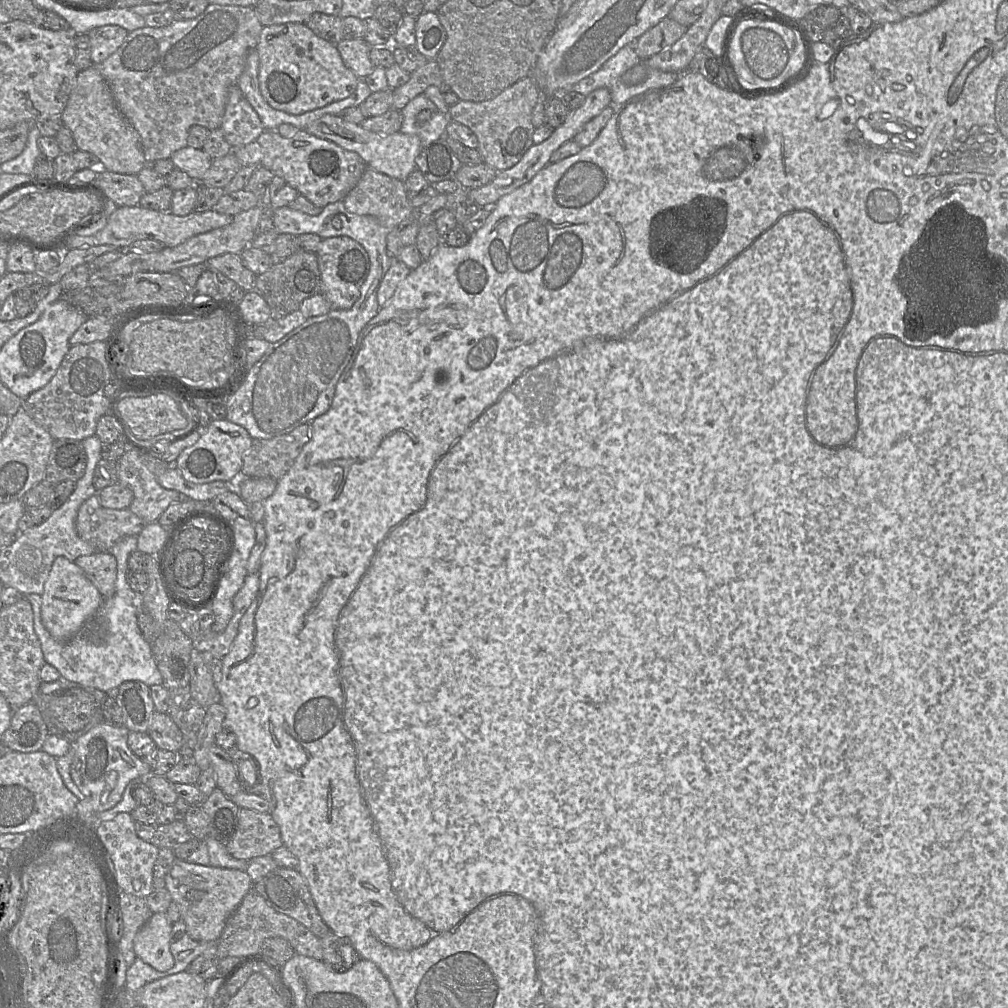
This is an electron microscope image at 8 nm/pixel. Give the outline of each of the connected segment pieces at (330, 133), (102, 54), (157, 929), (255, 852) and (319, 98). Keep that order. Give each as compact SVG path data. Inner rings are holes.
M323 115L309 123L303 130L320 139L331 141L345 150L357 153L368 168L401 181L405 181L416 169L416 157L423 149L420 139L416 135L407 135L401 132L379 135L365 130L358 124L347 122L339 115Z
M105 25L90 30L91 59L99 64L112 55L125 41L128 31L118 25Z
M166 912L153 913L134 937L136 957L160 972L174 966L174 958L170 952L172 926Z
M240 808L238 827L226 844L226 851L237 860L270 855L283 845L280 829L271 814Z
M304 23L264 26L256 51L260 92L276 110L299 115L345 99L355 92L359 78L344 65L336 45L318 37Z

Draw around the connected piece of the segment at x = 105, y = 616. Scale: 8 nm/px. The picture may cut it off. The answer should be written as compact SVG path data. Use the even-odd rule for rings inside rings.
M137 536L123 537L108 551L117 563L115 593L111 598L104 598L99 608L83 623L79 631L67 642L55 640L41 622L41 596L27 594L25 599L31 604L33 611L33 628L39 640L45 663L53 666L60 674L61 679L81 686L102 691L114 697L115 690L126 681L139 681L146 686L162 685L162 676L153 660L150 647L142 637L137 624L138 597L127 583L128 558L137 550Z

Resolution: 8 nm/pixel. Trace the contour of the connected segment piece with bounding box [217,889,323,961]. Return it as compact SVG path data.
M254 889L249 891L226 921L224 930L217 941L217 956L238 957L238 961L246 958L265 957L261 952L262 943L268 938L286 939L295 953L322 961L323 951L320 938L295 919L275 911Z

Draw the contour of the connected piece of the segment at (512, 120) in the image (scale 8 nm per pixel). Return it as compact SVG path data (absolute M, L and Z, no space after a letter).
M527 76L507 87L496 97L471 102L459 100L450 106L451 121L467 126L477 137L477 150L483 162L497 171L507 170L516 165L534 144L532 111L536 104L543 100L543 95L532 76Z

